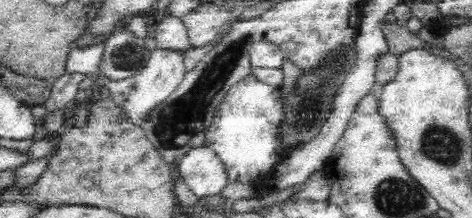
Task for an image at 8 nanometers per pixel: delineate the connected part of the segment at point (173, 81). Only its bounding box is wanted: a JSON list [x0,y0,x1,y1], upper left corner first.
[103,49,186,128]

